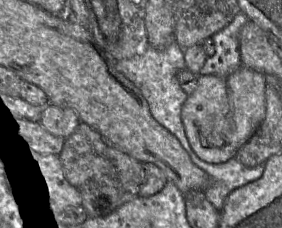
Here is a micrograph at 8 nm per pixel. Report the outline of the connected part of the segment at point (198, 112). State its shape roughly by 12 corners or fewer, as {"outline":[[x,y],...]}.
{"outline":[[264,74],[198,75],[181,121],[198,159],[233,158],[266,114]]}

